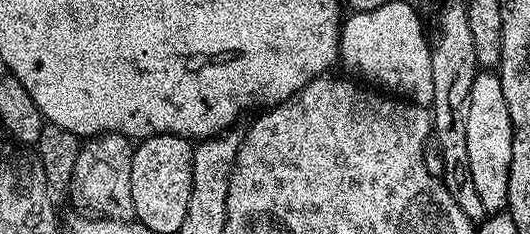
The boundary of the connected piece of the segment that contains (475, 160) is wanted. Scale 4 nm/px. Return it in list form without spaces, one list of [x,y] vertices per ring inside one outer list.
[[[491,69],[480,70],[473,81],[473,89],[469,89],[469,117],[465,121],[465,137],[469,144],[469,173],[473,173],[473,185],[477,189],[477,194],[481,197],[481,205],[489,212],[500,212],[507,206],[509,197],[509,165],[513,161],[513,121],[509,117],[509,105],[505,105],[505,89],[501,89],[501,81],[498,74]]]

